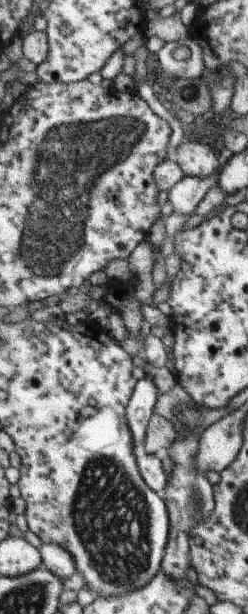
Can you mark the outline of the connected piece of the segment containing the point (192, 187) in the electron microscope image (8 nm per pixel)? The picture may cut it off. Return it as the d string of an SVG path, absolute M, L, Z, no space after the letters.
M217 171L217 174L211 177L186 175L175 187L171 187L167 193L167 200L171 203L173 212L189 216L195 214L195 209L199 207L207 193L220 184L221 172Z

